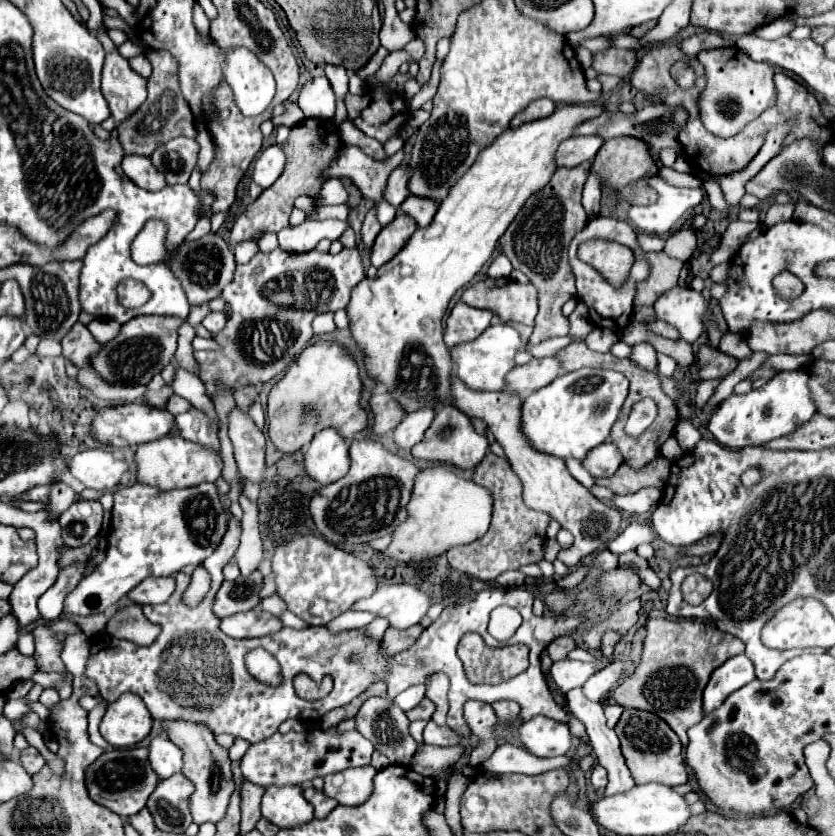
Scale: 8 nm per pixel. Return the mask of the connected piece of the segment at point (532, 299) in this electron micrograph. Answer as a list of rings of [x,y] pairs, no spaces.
[[[485,278],[461,294],[461,302],[495,312],[503,322],[521,322],[533,326],[537,314],[537,288],[511,278]]]

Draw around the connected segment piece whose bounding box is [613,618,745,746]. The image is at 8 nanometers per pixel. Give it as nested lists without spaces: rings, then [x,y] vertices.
[[[657,618],[647,622],[643,660],[631,678],[625,678],[613,692],[623,708],[647,710],[663,718],[687,746],[687,728],[703,718],[703,690],[709,676],[735,654],[743,654],[745,644],[715,626],[697,620]]]

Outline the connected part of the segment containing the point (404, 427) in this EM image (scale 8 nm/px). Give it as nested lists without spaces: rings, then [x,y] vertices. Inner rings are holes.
[[[421,408],[419,412],[409,412],[401,424],[395,428],[395,442],[399,448],[413,448],[419,440],[423,440],[431,420],[435,418],[433,408]]]

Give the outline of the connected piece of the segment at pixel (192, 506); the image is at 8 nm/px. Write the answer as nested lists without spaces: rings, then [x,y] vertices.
[[[137,482],[133,486],[123,486],[115,490],[113,498],[115,506],[111,514],[111,528],[107,534],[107,556],[93,570],[93,574],[83,578],[77,588],[67,596],[63,610],[67,614],[87,616],[103,613],[110,619],[117,611],[117,602],[147,576],[173,576],[189,564],[203,564],[203,560],[207,560],[209,556],[209,550],[215,550],[219,540],[223,540],[223,530],[227,530],[227,508],[223,508],[223,502],[219,500],[219,490],[211,482],[173,492],[163,492],[155,486]]]

